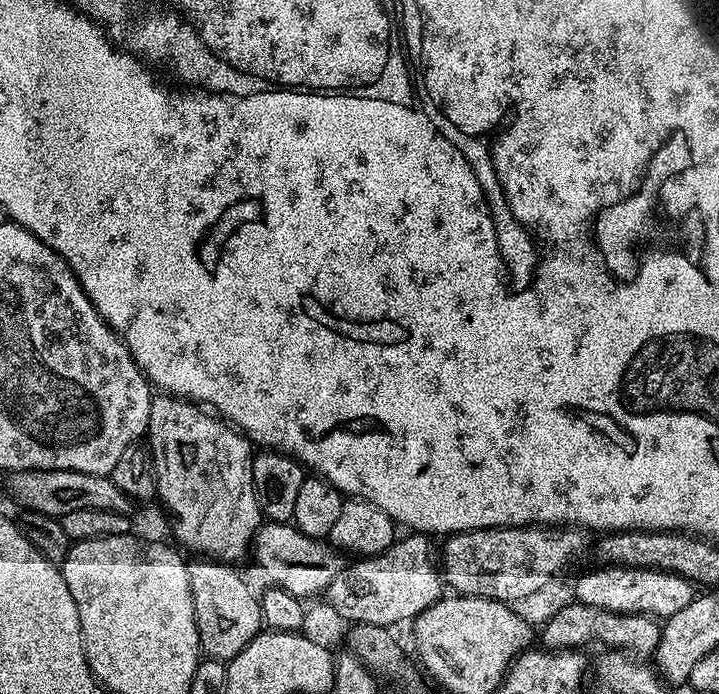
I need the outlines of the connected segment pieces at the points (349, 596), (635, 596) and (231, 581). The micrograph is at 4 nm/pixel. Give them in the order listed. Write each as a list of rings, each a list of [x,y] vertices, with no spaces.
[[[404,534],[393,540],[385,552],[349,563],[322,593],[323,599],[349,621],[391,629],[403,620],[412,622],[445,595],[438,560],[432,557],[427,535]]]
[[[596,566],[593,569],[593,572],[577,578],[574,600],[577,604],[594,606],[598,610],[667,618],[678,614],[678,610],[690,606],[690,602],[698,595],[697,585],[678,574],[659,572],[649,568]]]
[[[196,558],[188,564],[190,574],[190,594],[194,598],[194,618],[198,626],[200,647],[205,657],[213,660],[231,658],[252,641],[262,631],[260,615],[260,602],[257,593],[248,589],[248,584],[235,572],[235,567],[229,563],[213,560],[211,558]]]

